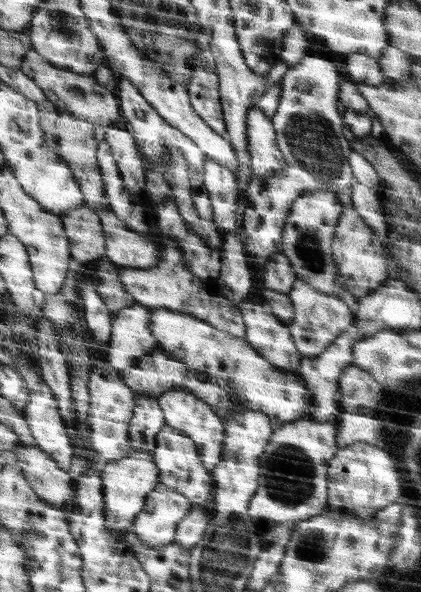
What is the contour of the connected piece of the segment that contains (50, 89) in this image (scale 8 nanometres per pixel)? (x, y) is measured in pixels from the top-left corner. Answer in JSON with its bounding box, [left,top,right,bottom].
[24,50,120,126]

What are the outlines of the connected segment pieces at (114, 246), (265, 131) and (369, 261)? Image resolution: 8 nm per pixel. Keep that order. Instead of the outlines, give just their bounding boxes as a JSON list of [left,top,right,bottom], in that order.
[[100,212,161,268],[248,106,287,177],[331,206,388,299]]

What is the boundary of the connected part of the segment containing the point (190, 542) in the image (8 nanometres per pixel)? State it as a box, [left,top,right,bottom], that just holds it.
[174,506,212,550]

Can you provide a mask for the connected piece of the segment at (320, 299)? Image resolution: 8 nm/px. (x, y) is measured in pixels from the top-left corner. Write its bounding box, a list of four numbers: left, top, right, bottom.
[287,279,352,356]

